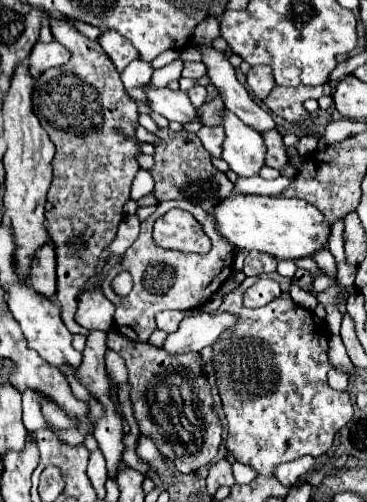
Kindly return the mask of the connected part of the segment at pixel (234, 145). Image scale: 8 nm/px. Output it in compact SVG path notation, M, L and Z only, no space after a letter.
M227 110L223 116L223 128L227 138L223 142L221 158L237 176L257 176L267 154L263 136Z

